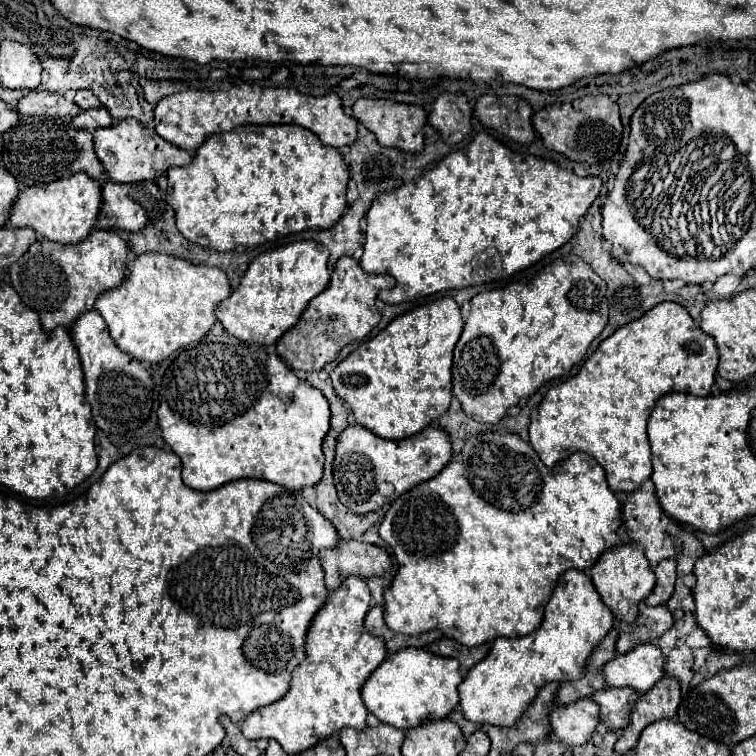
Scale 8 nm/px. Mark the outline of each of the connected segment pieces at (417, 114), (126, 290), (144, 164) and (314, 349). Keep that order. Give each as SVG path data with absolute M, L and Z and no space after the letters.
M360 98L354 104L354 118L362 122L370 132L376 134L376 140L382 146L400 148L406 152L420 152L424 146L424 124L428 122L428 116L422 106L414 104L400 104L394 100L374 100L374 98Z
M144 252L128 262L122 286L102 292L94 308L106 320L110 336L120 350L140 362L162 362L170 354L200 343L216 322L216 306L228 296L230 284L220 268Z
M124 118L118 124L108 128L100 128L94 132L94 150L100 162L104 164L104 172L114 182L142 182L154 180L164 174L170 166L188 166L192 154L170 144L160 138L152 126L138 122L136 118Z
M344 256L336 262L332 270L332 278L322 294L310 300L308 308L300 316L298 324L292 326L278 342L276 350L278 356L284 358L284 362L292 370L304 370L304 372L318 372L328 362L334 362L338 352L350 344L364 340L372 328L380 322L380 312L376 308L376 294L382 288L392 288L394 278L384 274L368 274L360 268L360 264Z

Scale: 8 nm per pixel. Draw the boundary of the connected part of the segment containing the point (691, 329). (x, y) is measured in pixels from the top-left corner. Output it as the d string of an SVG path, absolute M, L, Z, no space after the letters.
M662 302L636 322L628 322L628 326L622 326L612 336L608 336L584 362L576 376L546 392L538 416L530 424L530 444L536 448L540 460L546 466L554 466L556 462L568 458L572 452L586 452L594 456L596 462L604 468L608 486L614 492L632 492L640 488L640 484L652 474L646 420L654 410L656 400L668 392L708 396L714 384L718 356L720 354L714 338L696 326L684 306L676 302Z

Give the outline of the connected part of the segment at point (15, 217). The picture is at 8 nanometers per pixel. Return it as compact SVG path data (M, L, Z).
M84 172L74 174L70 178L54 180L50 184L36 184L26 188L18 194L16 202L12 204L12 214L8 224L10 226L28 226L38 236L44 236L52 242L60 244L76 244L84 240L90 230L94 228L98 210L100 210L100 182L88 178Z

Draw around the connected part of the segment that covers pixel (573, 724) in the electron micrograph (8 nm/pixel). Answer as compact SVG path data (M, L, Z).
M592 698L556 706L550 714L552 734L564 744L586 744L598 722L598 704Z

